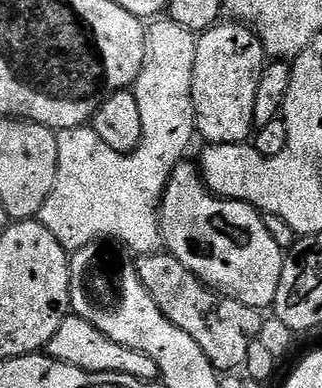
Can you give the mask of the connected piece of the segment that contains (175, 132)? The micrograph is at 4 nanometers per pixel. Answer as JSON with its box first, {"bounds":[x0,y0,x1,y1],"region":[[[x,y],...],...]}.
{"bounds":[37,17,198,255],"region":[[[167,17],[154,20],[146,30],[145,62],[133,86],[137,105],[142,108],[142,139],[137,148],[132,153],[113,151],[113,147],[105,147],[105,143],[101,143],[101,135],[97,135],[90,127],[58,130],[57,179],[37,219],[49,231],[49,235],[53,235],[53,239],[57,239],[57,243],[61,243],[61,247],[68,251],[100,239],[118,243],[135,255],[154,253],[160,248],[163,233],[159,229],[159,204],[163,202],[167,181],[178,170],[177,165],[197,133],[192,79],[198,38]]]}

